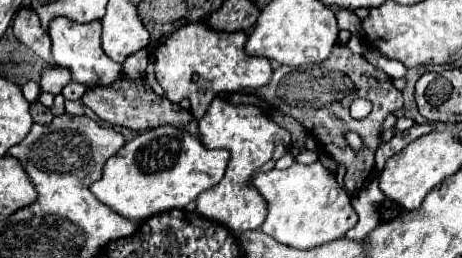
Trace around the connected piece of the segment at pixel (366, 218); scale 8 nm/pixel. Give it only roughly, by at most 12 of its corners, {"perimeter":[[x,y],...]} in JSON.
{"perimeter":[[378,179],[352,195],[358,223],[344,237],[364,239],[380,219]]}

